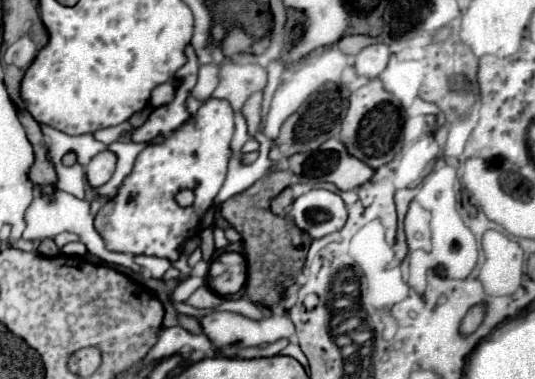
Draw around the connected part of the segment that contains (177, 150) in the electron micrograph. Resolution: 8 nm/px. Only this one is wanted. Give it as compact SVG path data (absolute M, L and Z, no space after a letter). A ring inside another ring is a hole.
M191 47L185 49L185 55L187 63L175 73L179 85L172 102L155 109L145 125L133 131L135 135L161 133L165 135L165 141L161 145L147 145L141 151L131 175L119 187L115 199L105 203L95 217L95 227L109 251L155 255L165 257L171 263L177 261L181 255L181 245L211 209L213 199L225 181L229 155L233 153L233 109L223 99L207 99L197 111L197 117L189 119L186 109L186 99L190 93L189 79L197 79L199 63ZM179 189L191 189L195 193L195 203L191 207L179 207L175 203L175 193Z

